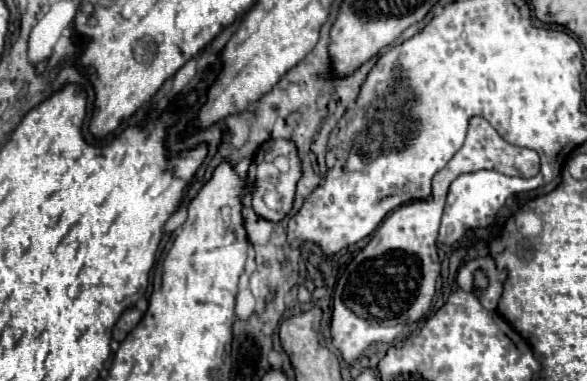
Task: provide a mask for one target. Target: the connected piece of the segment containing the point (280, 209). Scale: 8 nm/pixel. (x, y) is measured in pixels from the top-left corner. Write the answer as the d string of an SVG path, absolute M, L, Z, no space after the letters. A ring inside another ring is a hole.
M290 140L270 142L264 148L264 160L258 162L258 166L256 166L256 182L254 182L254 194L252 194L252 208L254 208L254 212L260 218L266 218L266 220L272 220L272 222L282 220L290 212L290 208L292 208L294 192L296 192L296 182L298 182L300 174L302 172L300 172L298 152L294 150L294 144ZM270 192L276 192L278 194L278 204L276 206L270 206L266 202L266 196Z

